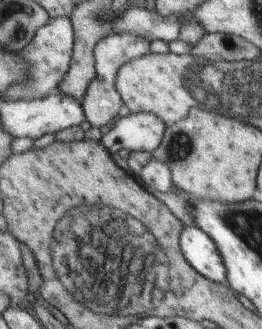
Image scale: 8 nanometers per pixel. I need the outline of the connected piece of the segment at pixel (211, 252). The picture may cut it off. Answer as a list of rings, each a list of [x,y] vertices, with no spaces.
[[[184,225],[179,237],[179,244],[186,261],[199,274],[218,283],[227,283],[222,256],[207,233],[196,225]]]

